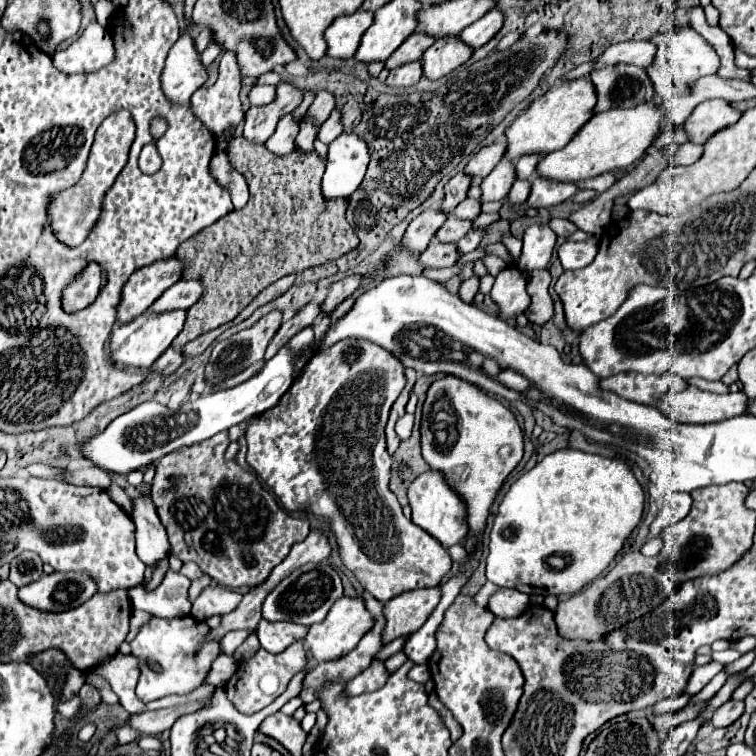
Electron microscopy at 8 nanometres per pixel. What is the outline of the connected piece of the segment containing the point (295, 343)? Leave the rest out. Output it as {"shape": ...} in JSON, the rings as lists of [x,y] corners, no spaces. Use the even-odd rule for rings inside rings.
{"shape":[[[311,327],[299,331],[299,333],[289,341],[289,347],[293,347],[293,351],[303,351],[305,347],[309,347],[309,343],[313,343],[313,329],[311,329]]]}

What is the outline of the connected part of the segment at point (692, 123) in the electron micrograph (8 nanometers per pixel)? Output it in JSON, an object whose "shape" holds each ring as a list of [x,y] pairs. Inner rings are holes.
{"shape":[[[711,99],[697,105],[683,127],[687,129],[691,143],[705,143],[711,135],[715,135],[723,127],[737,123],[739,117],[741,111],[735,109],[733,105],[725,103],[723,99]]]}

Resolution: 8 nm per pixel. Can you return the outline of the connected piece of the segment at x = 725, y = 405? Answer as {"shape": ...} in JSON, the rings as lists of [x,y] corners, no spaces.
{"shape":[[[687,387],[679,393],[663,395],[657,407],[673,421],[679,423],[711,423],[723,421],[745,413],[747,395],[745,393],[709,393],[697,387]]]}

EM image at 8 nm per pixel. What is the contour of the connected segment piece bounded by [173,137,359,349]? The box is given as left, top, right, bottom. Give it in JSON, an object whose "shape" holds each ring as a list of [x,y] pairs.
{"shape":[[[235,137],[229,143],[227,149],[231,163],[245,175],[249,189],[251,189],[251,199],[241,211],[231,211],[213,225],[201,229],[197,235],[189,237],[185,243],[179,245],[177,255],[185,259],[185,279],[201,279],[205,283],[205,295],[201,297],[199,303],[195,303],[187,311],[187,321],[183,331],[175,337],[173,347],[181,349],[185,343],[191,339],[207,333],[209,329],[215,329],[223,323],[229,323],[237,317],[237,313],[243,311],[245,305],[259,295],[265,287],[275,283],[277,279],[289,275],[289,273],[299,273],[317,265],[325,265],[331,261],[337,261],[345,253],[357,249],[359,239],[351,225],[345,219],[347,211],[347,199],[323,199],[321,195],[321,175],[325,173],[325,161],[319,157],[317,151],[305,155],[305,151],[293,151],[289,155],[273,155],[265,145],[253,145],[245,141],[243,137]]]}

